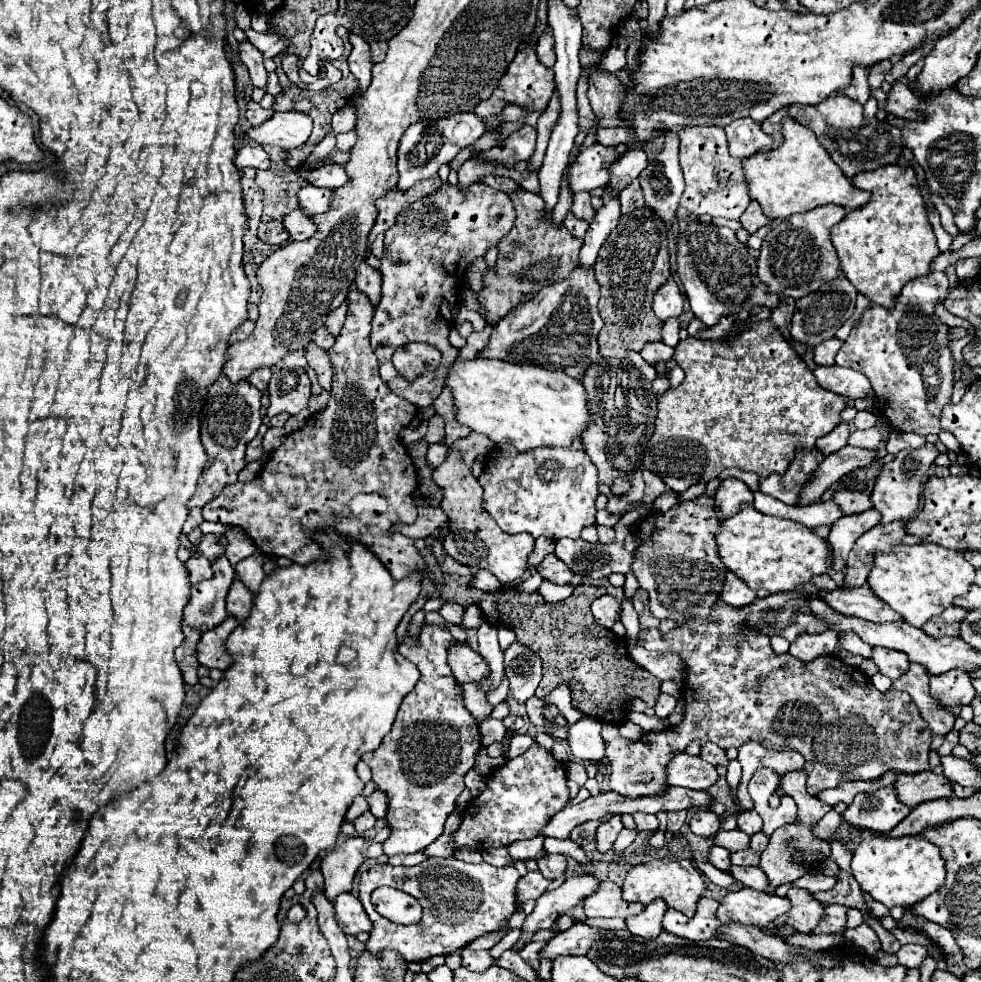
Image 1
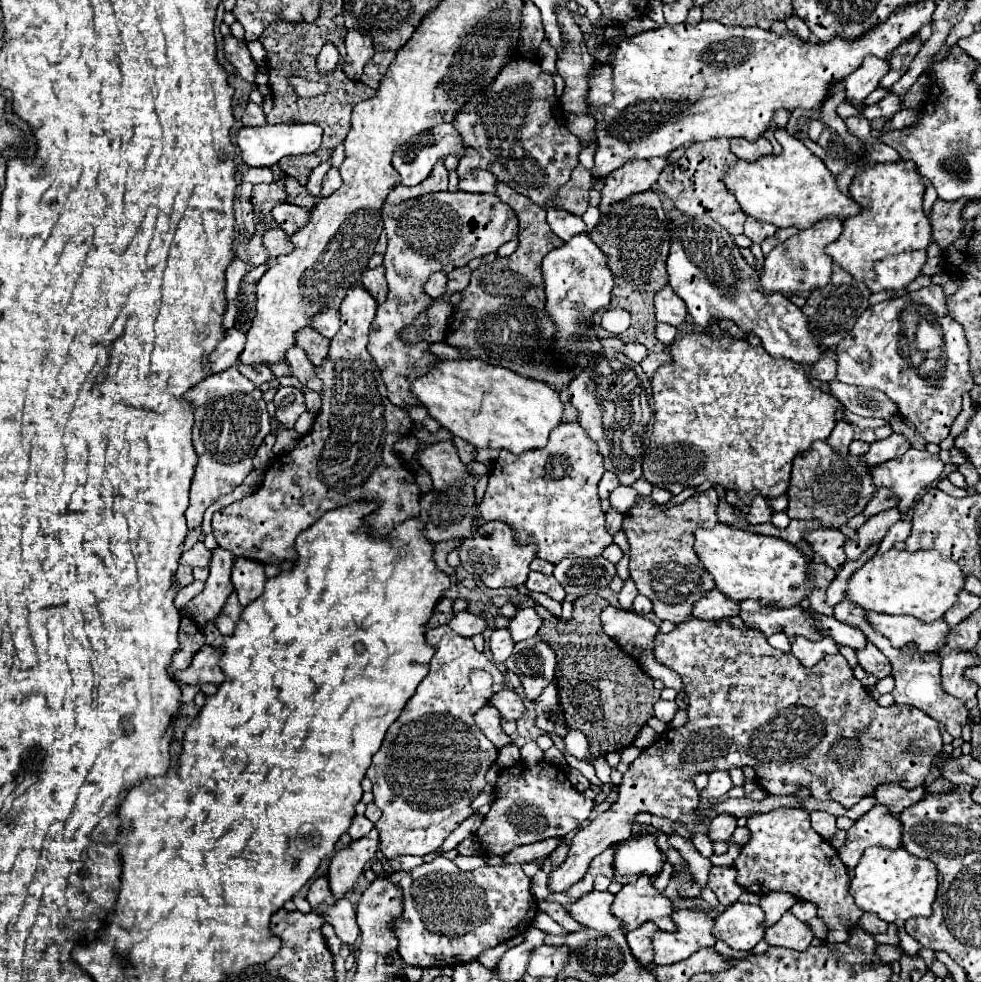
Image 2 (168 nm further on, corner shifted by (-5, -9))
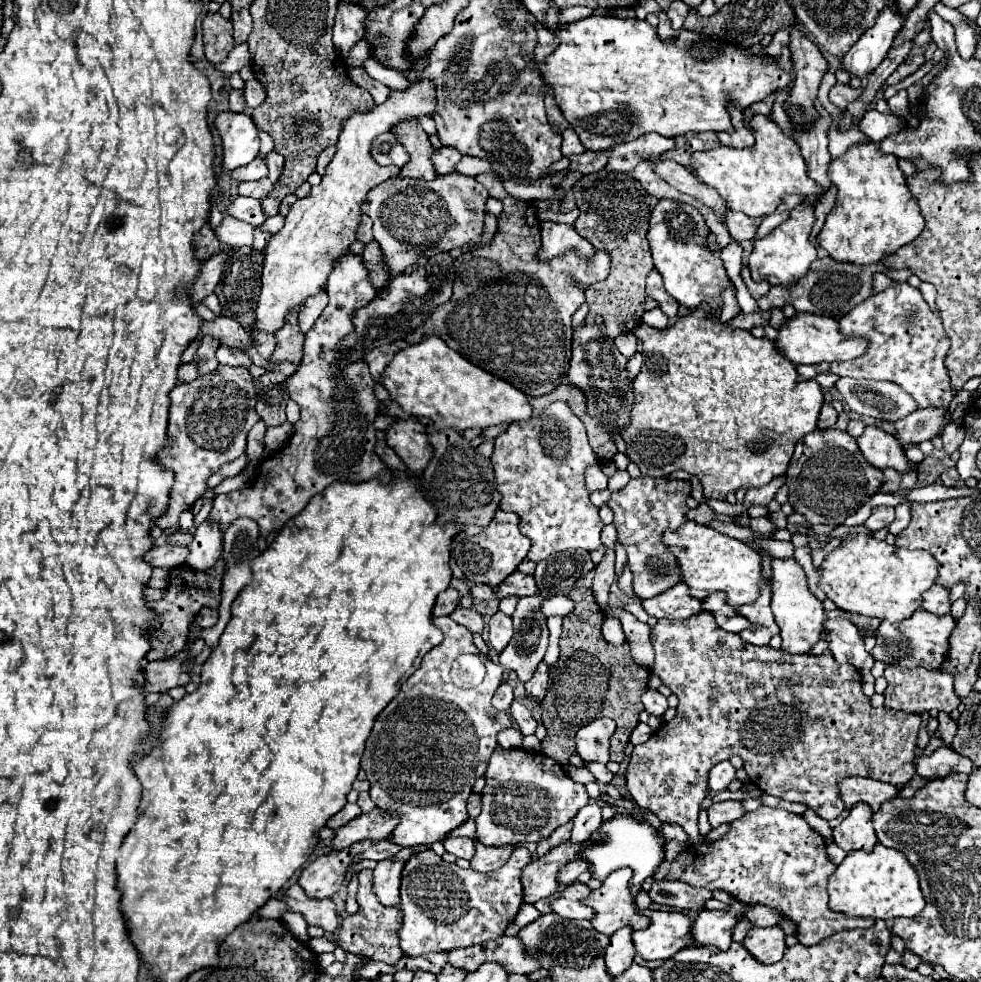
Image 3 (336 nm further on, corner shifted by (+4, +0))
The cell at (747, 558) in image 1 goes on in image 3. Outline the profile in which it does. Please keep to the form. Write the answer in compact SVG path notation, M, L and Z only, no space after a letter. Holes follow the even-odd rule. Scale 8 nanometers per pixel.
M685 523L677 531L665 531L663 543L667 543L669 551L675 555L681 567L681 579L689 585L691 597L705 599L715 591L723 591L727 595L727 603L733 607L753 603L757 599L759 585L763 583L761 555L747 543L721 535L699 523Z

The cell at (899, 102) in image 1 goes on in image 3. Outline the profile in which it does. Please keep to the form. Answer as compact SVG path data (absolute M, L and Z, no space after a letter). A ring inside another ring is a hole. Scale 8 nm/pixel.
M835 83L829 91L829 101L839 107L839 109L845 109L849 103L853 103L857 97L861 95L861 89L853 89L849 85L843 85L843 83Z

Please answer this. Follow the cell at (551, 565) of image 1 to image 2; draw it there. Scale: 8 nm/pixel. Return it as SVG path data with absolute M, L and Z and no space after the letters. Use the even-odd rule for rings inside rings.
M530 572L528 580L526 580L526 588L532 592L544 592L548 594L552 600L562 602L566 592L564 588L560 588L560 584L556 584L552 574L542 574L542 572Z

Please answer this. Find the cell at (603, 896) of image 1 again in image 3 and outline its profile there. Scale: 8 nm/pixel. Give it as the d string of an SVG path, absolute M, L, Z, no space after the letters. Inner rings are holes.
M571 883L571 887L565 887L561 897L551 901L553 913L567 917L567 919L591 919L593 909L583 905L581 899L585 899L591 893L591 889L583 883Z

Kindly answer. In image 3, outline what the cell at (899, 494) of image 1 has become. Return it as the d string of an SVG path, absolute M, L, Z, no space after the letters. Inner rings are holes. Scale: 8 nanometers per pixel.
M867 425L863 435L857 439L857 445L861 449L861 453L865 455L865 459L877 467L877 469L885 469L885 467L893 467L899 473L905 473L909 469L919 469L921 465L911 463L905 457L903 447L899 445L899 441L885 433L881 427L877 425Z

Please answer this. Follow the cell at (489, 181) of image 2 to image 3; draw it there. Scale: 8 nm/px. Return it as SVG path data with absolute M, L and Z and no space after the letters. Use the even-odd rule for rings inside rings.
M441 147L441 149L433 151L431 161L435 163L435 171L439 175L445 175L449 171L455 171L455 165L461 161L461 153L455 149L449 149L449 147Z

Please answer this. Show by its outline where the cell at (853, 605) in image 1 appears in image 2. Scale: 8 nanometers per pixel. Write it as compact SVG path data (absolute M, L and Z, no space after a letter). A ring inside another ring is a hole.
M866 612L866 620L876 632L886 636L894 648L914 642L918 644L920 654L938 652L944 646L944 636L948 632L948 624L944 620L924 624L910 616L890 616L878 612Z

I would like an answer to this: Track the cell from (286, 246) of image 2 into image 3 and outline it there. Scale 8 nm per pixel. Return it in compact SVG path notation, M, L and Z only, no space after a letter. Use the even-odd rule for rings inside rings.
M223 217L221 225L215 231L219 243L223 247L243 247L243 245L253 245L253 225L243 223L239 219Z

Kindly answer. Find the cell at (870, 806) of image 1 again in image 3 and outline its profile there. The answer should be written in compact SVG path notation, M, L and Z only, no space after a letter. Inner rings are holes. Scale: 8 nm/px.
M859 803L855 805L847 819L841 821L841 825L837 825L833 829L833 841L845 851L871 851L877 845L877 837L871 825L871 807L867 807L867 803Z

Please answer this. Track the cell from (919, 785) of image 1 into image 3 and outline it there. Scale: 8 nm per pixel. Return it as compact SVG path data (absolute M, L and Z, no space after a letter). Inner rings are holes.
M847 777L839 781L841 799L845 803L845 809L849 811L855 803L867 803L873 811L879 811L881 803L887 799L897 797L897 787L891 787L889 783L881 783L875 779L865 777Z

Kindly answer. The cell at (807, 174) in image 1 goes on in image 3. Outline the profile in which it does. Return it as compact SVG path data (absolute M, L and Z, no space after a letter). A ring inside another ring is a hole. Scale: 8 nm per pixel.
M753 115L749 127L755 135L755 145L747 149L719 145L715 149L697 151L691 155L691 171L703 183L717 189L727 199L729 209L741 211L749 217L765 217L777 209L783 195L821 195L821 187L807 179L805 159L793 139L789 139L767 115Z

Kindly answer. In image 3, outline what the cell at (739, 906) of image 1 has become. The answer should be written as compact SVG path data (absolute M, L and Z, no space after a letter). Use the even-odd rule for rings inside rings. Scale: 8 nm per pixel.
M733 899L729 911L709 911L703 909L691 927L691 937L701 945L715 945L727 951L731 945L731 931L737 925L737 917L747 911L747 905Z

